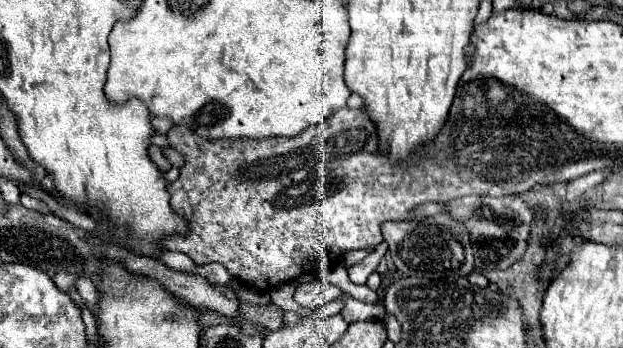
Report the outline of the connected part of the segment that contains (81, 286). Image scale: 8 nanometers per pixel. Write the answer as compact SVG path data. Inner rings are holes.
M80 275L76 277L76 289L82 295L82 299L88 303L88 307L92 309L92 313L96 313L96 303L98 303L98 295L96 295L96 287L92 283L90 277Z

